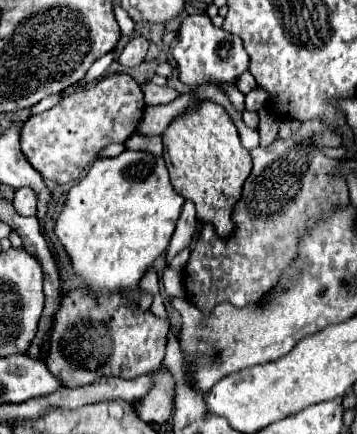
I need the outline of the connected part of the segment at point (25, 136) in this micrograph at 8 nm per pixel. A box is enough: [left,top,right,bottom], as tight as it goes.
[21,72,145,184]

